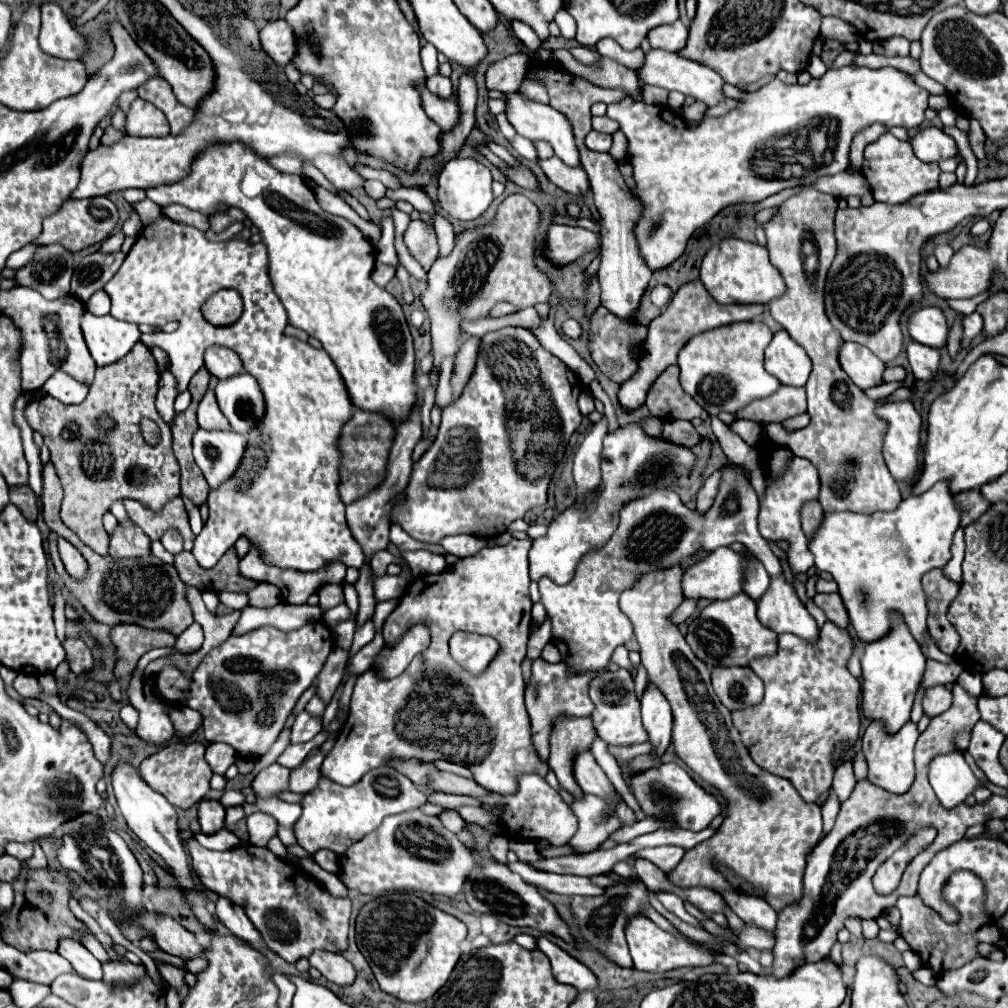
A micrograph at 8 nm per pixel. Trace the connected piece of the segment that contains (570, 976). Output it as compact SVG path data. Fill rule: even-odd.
M540 938L538 948L548 956L552 964L552 976L556 978L556 982L570 984L576 990L594 990L594 992L598 990L596 976L584 964L580 964L576 958L564 952L560 946L556 946L546 938Z

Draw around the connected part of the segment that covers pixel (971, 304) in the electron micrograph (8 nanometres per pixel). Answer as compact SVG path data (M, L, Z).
M986 291L985 293L975 296L970 299L960 299L960 300L950 299L950 300L948 300L948 305L952 309L960 312L961 314L969 315L969 314L972 314L973 312L975 312L977 306L980 303L987 300L988 297L989 297L989 291Z

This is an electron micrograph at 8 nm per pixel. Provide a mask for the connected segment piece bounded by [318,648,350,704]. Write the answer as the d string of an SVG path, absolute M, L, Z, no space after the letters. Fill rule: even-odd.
M338 648L338 650L330 652L330 656L328 656L328 660L326 660L326 664L318 676L318 696L326 704L330 704L336 688L342 682L342 674L344 674L344 668L348 664L348 658L350 658L348 650Z

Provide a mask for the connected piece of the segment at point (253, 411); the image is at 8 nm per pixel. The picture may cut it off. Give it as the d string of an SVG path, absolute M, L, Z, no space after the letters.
M248 372L218 380L216 398L220 402L222 414L238 434L246 434L248 428L252 428L262 418L262 392Z

